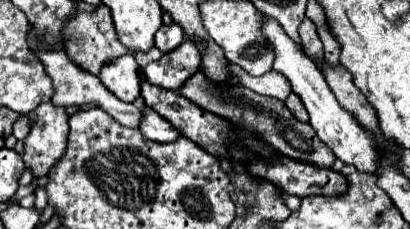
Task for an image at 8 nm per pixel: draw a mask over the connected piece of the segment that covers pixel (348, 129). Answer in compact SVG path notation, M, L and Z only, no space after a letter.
M263 16L263 26L261 26L263 36L267 38L267 42L271 44L273 52L275 52L275 62L273 62L273 70L281 72L293 86L293 92L303 100L307 112L309 112L309 124L315 128L317 136L335 152L337 158L341 158L345 164L355 164L357 170L361 172L375 172L379 168L379 150L375 148L375 142L371 138L371 134L367 130L363 130L359 126L359 122L345 112L337 98L333 96L333 92L329 90L321 70L315 66L315 62L303 52L303 48L285 34L283 26L279 26L279 22L271 16Z

